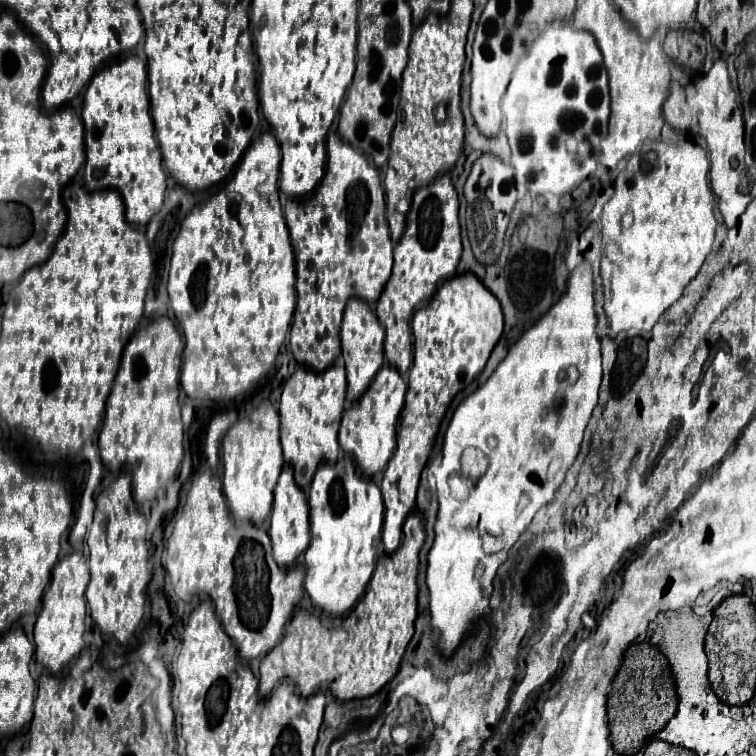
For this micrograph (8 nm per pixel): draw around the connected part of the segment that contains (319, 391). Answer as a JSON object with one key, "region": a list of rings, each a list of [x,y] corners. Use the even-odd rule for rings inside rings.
{"region":[[[334,365],[322,373],[300,367],[284,385],[280,399],[280,441],[286,465],[292,465],[294,479],[300,489],[306,489],[318,467],[338,459],[338,427],[346,401],[346,371]]]}

